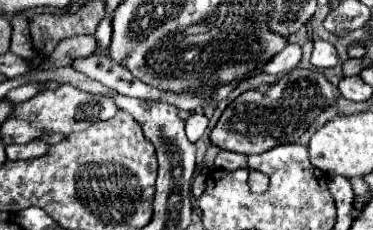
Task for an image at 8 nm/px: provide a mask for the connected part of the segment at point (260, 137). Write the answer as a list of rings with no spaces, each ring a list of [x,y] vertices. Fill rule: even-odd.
[[[294,68],[284,74],[276,84],[268,88],[266,94],[258,90],[248,90],[240,94],[220,116],[214,126],[210,140],[222,150],[232,150],[240,154],[262,154],[278,144],[298,142],[304,130],[316,120],[316,116],[330,106],[338,96],[338,90],[320,74],[304,68]],[[284,110],[288,112],[284,120]]]

